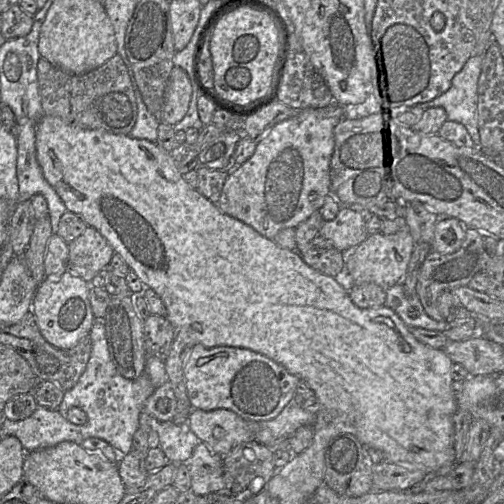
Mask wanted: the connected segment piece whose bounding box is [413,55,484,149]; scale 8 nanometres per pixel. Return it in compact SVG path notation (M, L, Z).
M474 55L470 57L461 71L453 77L448 91L432 101L413 106L420 107L422 110L427 110L432 107L444 108L447 113L447 120L461 123L466 127L477 149L480 149L481 144L478 127L478 81L483 60L484 55Z

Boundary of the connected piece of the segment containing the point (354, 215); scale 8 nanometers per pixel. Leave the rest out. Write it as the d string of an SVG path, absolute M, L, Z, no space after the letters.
M342 207L331 221L323 221L319 235L331 241L339 251L358 246L368 234L365 218L349 207Z

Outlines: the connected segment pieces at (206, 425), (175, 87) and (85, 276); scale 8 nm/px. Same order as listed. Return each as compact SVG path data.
M225 409L192 410L187 424L200 442L223 457L241 443L256 441L248 421Z
M180 67L171 70L160 114L160 123L174 126L186 115L192 95L192 85L187 73Z
M90 226L68 243L68 249L68 270L87 283L90 283L101 269L108 267L115 254L101 233Z

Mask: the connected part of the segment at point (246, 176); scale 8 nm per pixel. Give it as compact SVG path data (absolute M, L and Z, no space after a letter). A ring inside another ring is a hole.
M333 103L324 108L306 108L276 124L257 145L253 155L227 176L217 206L226 215L273 239L284 228L296 228L320 210L330 193L330 161L334 149L334 127L346 119L346 108Z

